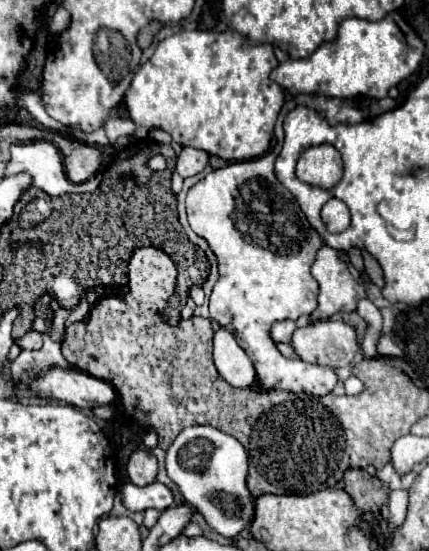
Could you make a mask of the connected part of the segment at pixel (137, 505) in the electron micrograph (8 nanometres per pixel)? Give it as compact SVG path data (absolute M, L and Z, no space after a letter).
M126 481L126 483L122 483L118 493L122 497L122 505L128 511L146 511L150 507L164 511L172 503L172 491L158 481L152 485L146 485L146 487L138 487L138 485Z

